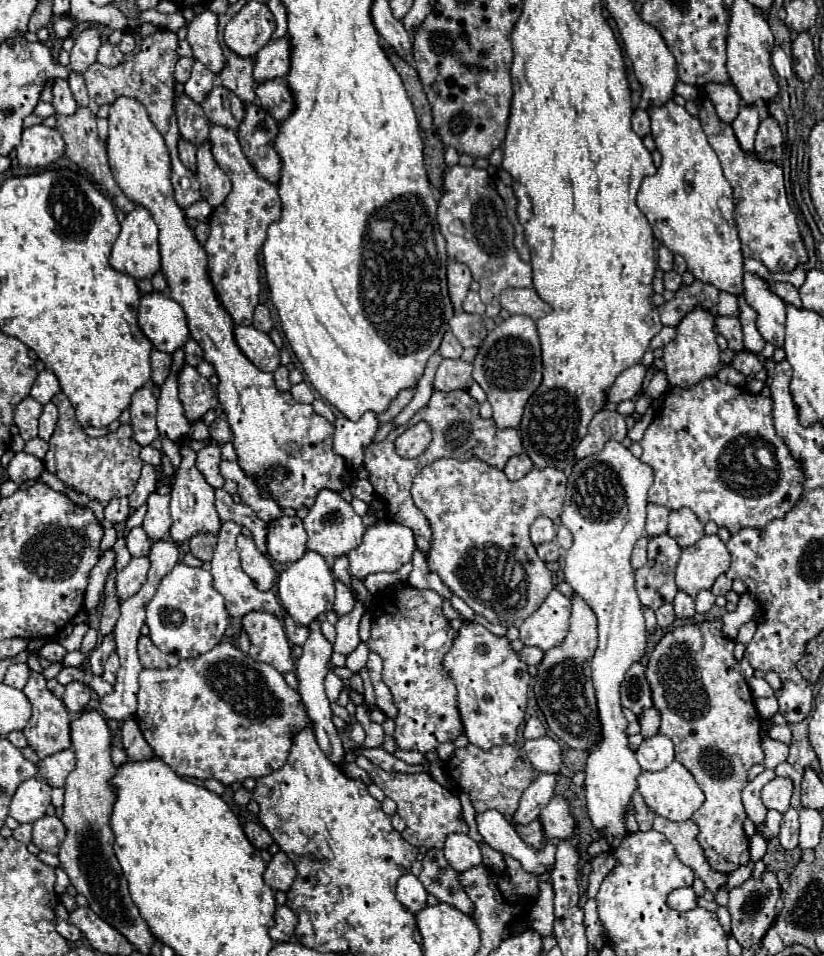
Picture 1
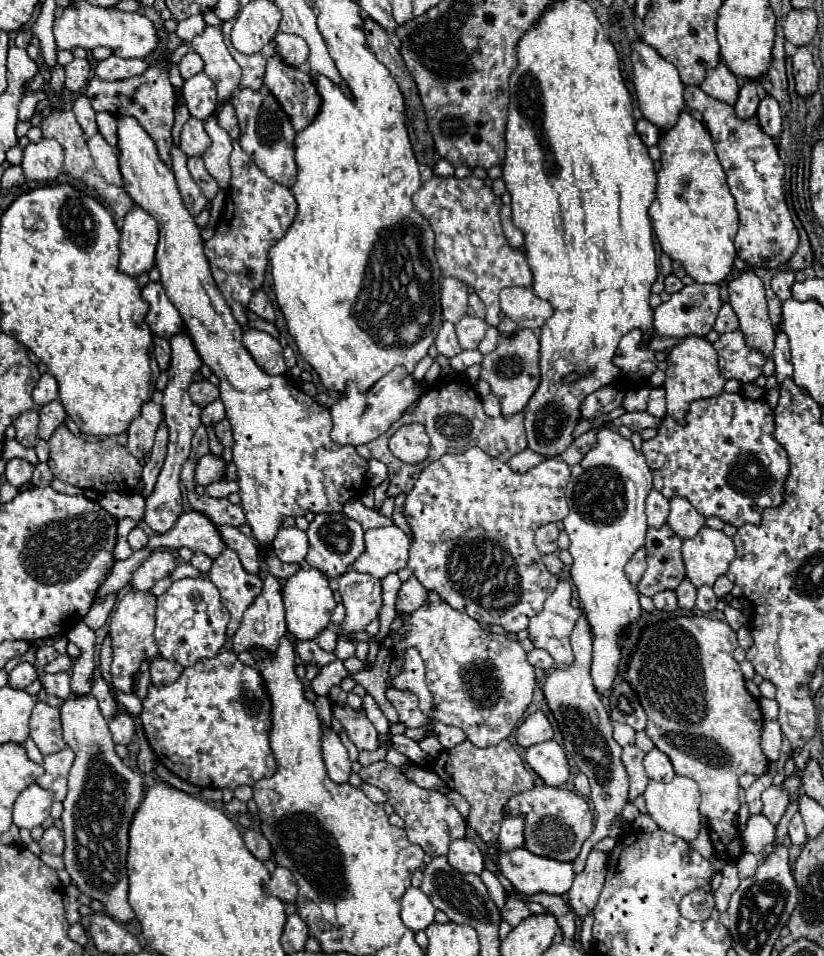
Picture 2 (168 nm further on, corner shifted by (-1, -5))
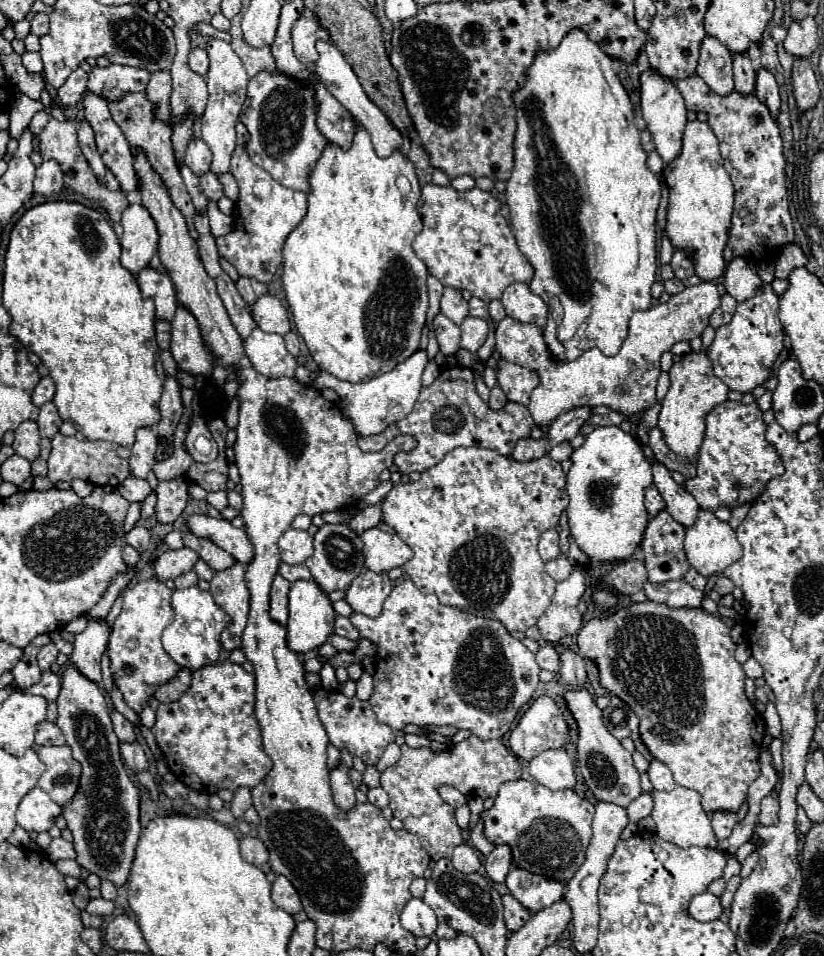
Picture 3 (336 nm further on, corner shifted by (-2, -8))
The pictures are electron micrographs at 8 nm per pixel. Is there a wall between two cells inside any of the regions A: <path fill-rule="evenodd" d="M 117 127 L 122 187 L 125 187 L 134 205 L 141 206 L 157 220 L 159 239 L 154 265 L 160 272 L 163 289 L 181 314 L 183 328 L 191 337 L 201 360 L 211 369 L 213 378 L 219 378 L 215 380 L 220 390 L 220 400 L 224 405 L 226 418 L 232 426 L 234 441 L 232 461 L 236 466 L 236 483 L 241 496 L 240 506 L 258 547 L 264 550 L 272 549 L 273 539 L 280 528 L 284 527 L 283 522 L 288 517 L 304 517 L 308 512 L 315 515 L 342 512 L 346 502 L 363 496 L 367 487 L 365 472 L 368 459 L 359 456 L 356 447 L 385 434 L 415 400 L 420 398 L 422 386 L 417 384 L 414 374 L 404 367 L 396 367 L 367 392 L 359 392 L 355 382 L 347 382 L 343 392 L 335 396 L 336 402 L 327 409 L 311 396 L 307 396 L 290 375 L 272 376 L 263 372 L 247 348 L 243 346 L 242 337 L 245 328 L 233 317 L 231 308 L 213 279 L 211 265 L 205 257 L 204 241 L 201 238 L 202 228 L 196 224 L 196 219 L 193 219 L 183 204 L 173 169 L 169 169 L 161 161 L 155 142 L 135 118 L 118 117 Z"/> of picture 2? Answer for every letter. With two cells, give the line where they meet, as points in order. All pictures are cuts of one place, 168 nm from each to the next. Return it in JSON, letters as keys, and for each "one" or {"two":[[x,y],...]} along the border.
{"A":{"two":[[330,409],[329,413],[332,421],[330,437],[337,443],[349,444],[355,447]]}}

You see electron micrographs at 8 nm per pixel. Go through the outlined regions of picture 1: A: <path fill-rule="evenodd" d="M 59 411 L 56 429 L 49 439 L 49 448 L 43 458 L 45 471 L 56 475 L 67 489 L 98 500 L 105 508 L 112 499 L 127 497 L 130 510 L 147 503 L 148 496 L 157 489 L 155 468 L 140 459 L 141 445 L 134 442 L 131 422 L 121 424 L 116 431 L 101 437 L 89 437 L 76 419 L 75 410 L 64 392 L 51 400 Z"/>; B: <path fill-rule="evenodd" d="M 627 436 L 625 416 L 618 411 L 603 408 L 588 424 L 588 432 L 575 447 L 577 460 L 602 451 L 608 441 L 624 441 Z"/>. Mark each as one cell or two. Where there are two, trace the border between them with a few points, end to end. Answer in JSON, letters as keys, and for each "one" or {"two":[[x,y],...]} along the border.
{"A":{"two":[[144,463],[135,486],[127,497]]},"B":"one"}

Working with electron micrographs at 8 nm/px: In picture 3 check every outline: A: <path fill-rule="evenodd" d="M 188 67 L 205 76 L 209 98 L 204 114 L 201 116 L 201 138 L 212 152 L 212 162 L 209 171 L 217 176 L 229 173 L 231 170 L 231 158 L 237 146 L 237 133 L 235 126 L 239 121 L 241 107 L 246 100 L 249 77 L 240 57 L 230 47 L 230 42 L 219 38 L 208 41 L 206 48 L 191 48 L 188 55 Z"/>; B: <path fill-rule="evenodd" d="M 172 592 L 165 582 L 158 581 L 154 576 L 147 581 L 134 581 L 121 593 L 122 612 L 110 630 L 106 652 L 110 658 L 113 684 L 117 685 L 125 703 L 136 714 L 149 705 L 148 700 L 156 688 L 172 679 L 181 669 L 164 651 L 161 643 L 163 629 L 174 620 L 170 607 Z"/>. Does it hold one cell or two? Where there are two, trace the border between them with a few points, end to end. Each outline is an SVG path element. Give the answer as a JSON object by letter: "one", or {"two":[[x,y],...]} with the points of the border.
{"A":{"two":[[205,49],[208,58],[208,67],[205,75]]},"B":"one"}

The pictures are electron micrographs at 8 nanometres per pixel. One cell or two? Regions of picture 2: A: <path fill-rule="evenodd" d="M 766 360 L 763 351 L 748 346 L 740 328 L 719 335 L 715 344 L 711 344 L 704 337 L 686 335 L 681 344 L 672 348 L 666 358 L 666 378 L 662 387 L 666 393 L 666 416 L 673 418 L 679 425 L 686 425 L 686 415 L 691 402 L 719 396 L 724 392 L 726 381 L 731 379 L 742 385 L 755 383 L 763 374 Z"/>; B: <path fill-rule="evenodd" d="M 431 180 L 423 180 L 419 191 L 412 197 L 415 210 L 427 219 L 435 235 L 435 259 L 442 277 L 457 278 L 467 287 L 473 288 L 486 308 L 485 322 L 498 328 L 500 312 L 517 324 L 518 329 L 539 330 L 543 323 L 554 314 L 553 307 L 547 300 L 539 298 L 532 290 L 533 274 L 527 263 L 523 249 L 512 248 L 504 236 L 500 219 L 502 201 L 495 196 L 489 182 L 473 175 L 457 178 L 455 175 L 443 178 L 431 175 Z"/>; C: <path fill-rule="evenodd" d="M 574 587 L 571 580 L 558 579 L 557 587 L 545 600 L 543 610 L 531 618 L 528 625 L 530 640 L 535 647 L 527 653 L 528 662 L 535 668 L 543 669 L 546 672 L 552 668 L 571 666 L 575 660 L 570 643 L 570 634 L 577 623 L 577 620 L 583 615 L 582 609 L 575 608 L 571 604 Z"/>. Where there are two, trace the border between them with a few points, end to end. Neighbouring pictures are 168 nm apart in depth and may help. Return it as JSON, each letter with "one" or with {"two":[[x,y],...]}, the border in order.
{"A":{"two":[[713,343],[712,347],[716,353],[718,372],[725,381]]},"B":{"two":[[531,287],[520,285],[505,287],[499,293],[499,308],[501,310]]},"C":{"two":[[535,647],[544,649],[551,656],[555,666]]}}

